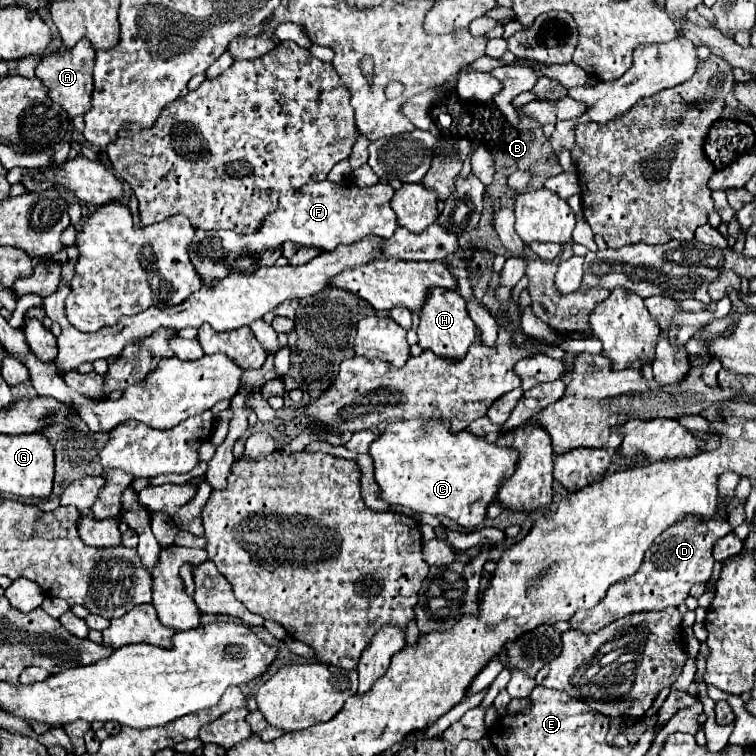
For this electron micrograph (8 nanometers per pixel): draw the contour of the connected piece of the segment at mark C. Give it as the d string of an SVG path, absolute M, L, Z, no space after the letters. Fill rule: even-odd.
M418 420L388 424L370 444L368 454L374 460L374 480L380 488L380 498L418 514L448 516L464 528L482 524L488 504L496 500L498 484L514 472L518 458L516 450L490 444L466 430L450 432L444 422L422 428Z

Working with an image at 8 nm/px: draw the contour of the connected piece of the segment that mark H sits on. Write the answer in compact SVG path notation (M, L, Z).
M432 288L428 302L420 310L420 326L418 326L418 346L422 350L432 350L440 358L448 360L462 360L470 348L478 340L478 330L468 316L466 300L456 290L444 290L444 288Z

